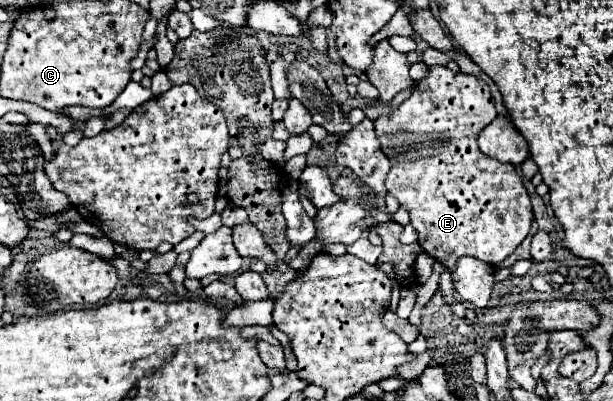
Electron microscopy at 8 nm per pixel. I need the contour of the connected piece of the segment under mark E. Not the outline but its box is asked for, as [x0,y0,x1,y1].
[375,65,533,269]

